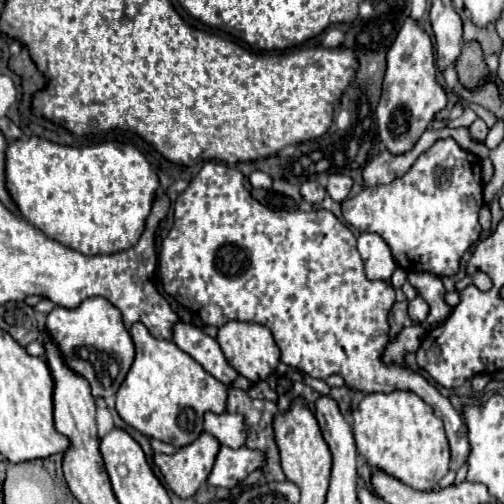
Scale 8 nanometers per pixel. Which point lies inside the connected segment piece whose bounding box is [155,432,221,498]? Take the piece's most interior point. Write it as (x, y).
(188, 468)

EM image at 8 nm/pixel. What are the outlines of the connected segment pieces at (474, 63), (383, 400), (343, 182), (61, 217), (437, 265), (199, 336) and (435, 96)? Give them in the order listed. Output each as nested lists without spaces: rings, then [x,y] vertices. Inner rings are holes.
[[[479,42],[463,44],[463,50],[461,50],[459,60],[455,62],[455,66],[457,66],[459,82],[465,88],[471,88],[471,90],[475,90],[477,86],[482,86],[489,76],[487,65],[484,64],[481,58]]]
[[[393,390],[389,394],[367,394],[353,408],[353,436],[359,454],[369,462],[369,466],[387,472],[389,476],[401,480],[403,484],[415,490],[431,490],[449,470],[449,442],[443,430],[443,422],[435,416],[433,408],[427,402],[423,402],[415,392]]]
[[[331,174],[325,188],[327,188],[327,194],[335,202],[343,202],[347,198],[351,186],[353,186],[353,180],[349,176],[345,176],[345,174]]]
[[[35,136],[21,138],[7,146],[5,176],[7,190],[15,200],[21,216],[31,226],[39,228],[47,238],[79,250],[85,256],[115,254],[133,248],[147,228],[147,216],[151,214],[155,192],[159,188],[159,178],[147,158],[135,146],[121,142],[103,142],[95,146],[71,148]]]
[[[453,138],[437,140],[427,152],[423,152],[413,168],[387,186],[363,188],[355,198],[341,204],[343,218],[361,232],[379,234],[393,252],[395,262],[405,272],[431,272],[435,276],[451,276],[459,270],[459,260],[465,250],[479,238],[481,226],[477,220],[483,204],[483,180],[481,158],[469,150],[463,150]]]
[[[175,322],[171,342],[177,344],[183,352],[187,352],[197,364],[201,364],[219,382],[233,384],[237,380],[239,374],[227,364],[217,340],[207,336],[203,328],[187,322]]]
[[[411,16],[405,18],[393,46],[387,52],[387,72],[383,80],[383,94],[377,106],[379,138],[393,154],[413,148],[419,136],[439,110],[447,106],[447,90],[437,82],[435,52],[429,34]]]

